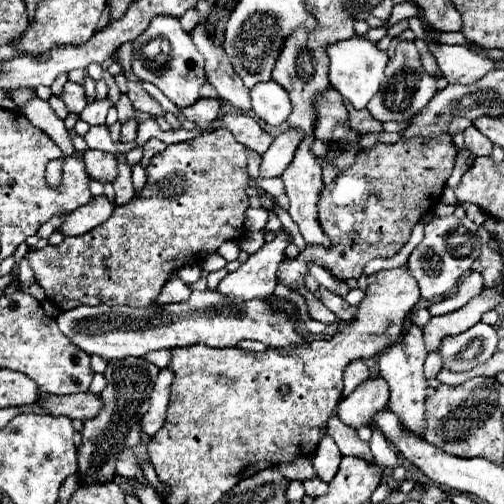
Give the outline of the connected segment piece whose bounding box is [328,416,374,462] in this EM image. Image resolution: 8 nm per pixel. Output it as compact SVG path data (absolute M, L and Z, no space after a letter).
M332 416L328 420L328 434L334 438L334 442L338 444L342 456L360 456L364 460L374 460L368 442L360 440L356 430L352 426L346 426L338 416Z

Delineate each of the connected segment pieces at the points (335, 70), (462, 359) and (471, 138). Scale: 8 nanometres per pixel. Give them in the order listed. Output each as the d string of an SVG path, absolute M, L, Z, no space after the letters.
M354 34L354 38L350 40L334 42L334 46L326 48L326 54L330 58L330 84L342 94L342 98L350 100L356 110L366 108L372 96L380 90L380 84L384 80L384 68L388 64L388 54L366 36L358 34Z
M478 322L470 330L444 338L440 346L440 354L444 358L444 368L460 372L470 370L482 362L486 362L498 344L498 336L494 326Z
M474 126L464 130L464 146L474 154L474 156L490 156L492 154L492 144L486 136L482 136Z

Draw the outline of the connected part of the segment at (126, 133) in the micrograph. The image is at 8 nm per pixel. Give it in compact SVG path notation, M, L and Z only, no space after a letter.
M132 116L130 120L126 120L122 124L122 132L120 132L120 142L132 142L136 138L136 126L138 126L138 120L136 116Z

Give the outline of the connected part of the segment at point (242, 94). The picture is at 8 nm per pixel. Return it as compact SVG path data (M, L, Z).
M202 24L194 26L190 36L192 36L192 42L196 44L196 48L200 50L200 54L204 56L206 80L216 88L218 96L222 100L230 102L232 106L248 112L252 108L250 90L242 84L242 78L234 72L224 48L214 44L214 40L210 38L210 34L206 32L206 28Z

